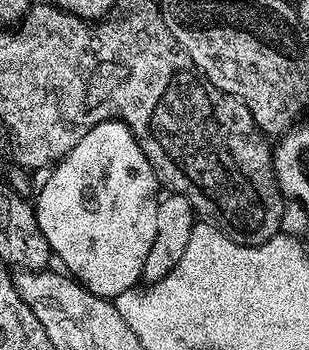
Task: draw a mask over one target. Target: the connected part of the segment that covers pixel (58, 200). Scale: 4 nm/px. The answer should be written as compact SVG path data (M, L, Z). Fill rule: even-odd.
M110 119L85 133L75 148L50 168L49 174L51 176L44 181L39 196L33 199L33 206L41 233L45 233L45 241L51 246L52 256L60 259L67 266L64 267L66 274L89 293L114 301L143 279L145 257L149 257L153 237L157 237L161 184L153 165L149 165L134 133L122 121Z

